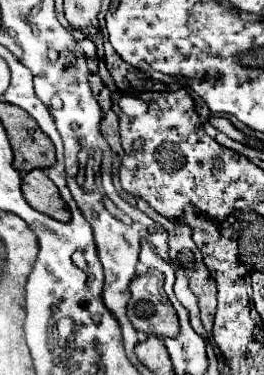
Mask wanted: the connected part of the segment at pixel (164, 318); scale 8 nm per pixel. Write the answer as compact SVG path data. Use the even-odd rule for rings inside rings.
M147 271L131 281L127 315L137 331L157 337L177 337L179 319L163 291L161 271Z

